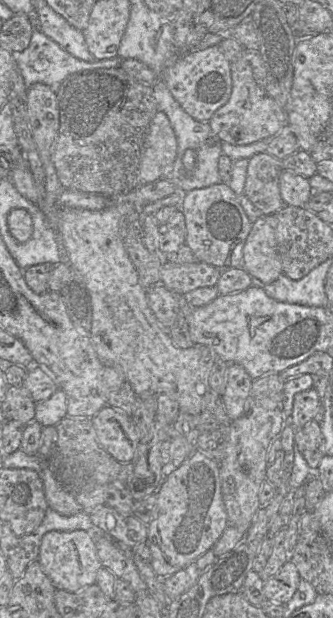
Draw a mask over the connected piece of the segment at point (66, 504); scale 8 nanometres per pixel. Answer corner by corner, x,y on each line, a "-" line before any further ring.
47,463
46,466
43,466
39,476
43,481
49,508
64,516
81,512
80,506
73,495
58,483

